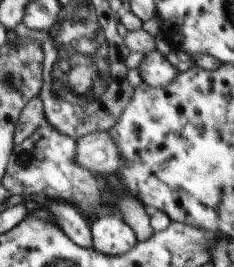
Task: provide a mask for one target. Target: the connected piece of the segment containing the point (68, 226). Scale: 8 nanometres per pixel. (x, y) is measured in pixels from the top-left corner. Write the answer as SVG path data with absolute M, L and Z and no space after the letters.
M50 200L44 205L53 221L63 228L64 233L71 238L76 245L84 248L92 248L91 226L82 217L82 213L78 213L75 207L64 201Z

